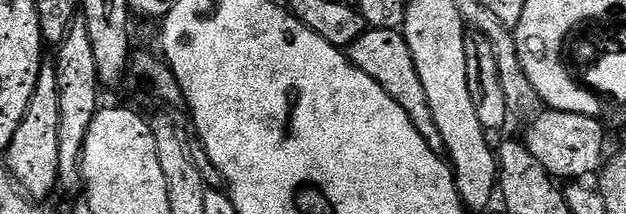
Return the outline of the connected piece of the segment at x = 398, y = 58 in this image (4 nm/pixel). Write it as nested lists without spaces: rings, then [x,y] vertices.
[[[365,29],[364,34],[347,47],[346,53],[353,66],[366,72],[366,76],[370,76],[370,80],[374,80],[374,84],[378,84],[378,88],[382,88],[382,92],[386,92],[386,96],[410,116],[410,124],[418,128],[418,136],[426,140],[430,152],[443,155],[444,141],[438,132],[438,124],[434,124],[426,92],[422,89],[422,79],[418,76],[418,68],[414,68],[414,56],[410,56],[410,44],[406,44],[403,33],[400,30]]]

